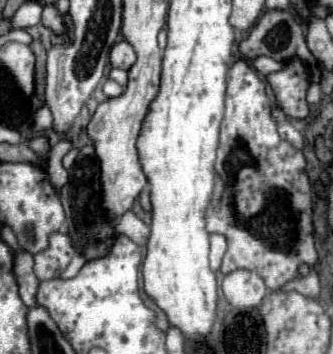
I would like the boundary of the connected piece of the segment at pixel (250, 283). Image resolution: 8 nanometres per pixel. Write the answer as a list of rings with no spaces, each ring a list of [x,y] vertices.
[[[237,269],[225,275],[221,289],[225,299],[237,309],[257,307],[267,293],[267,287],[261,277],[257,277],[257,273],[249,273],[247,269]]]

